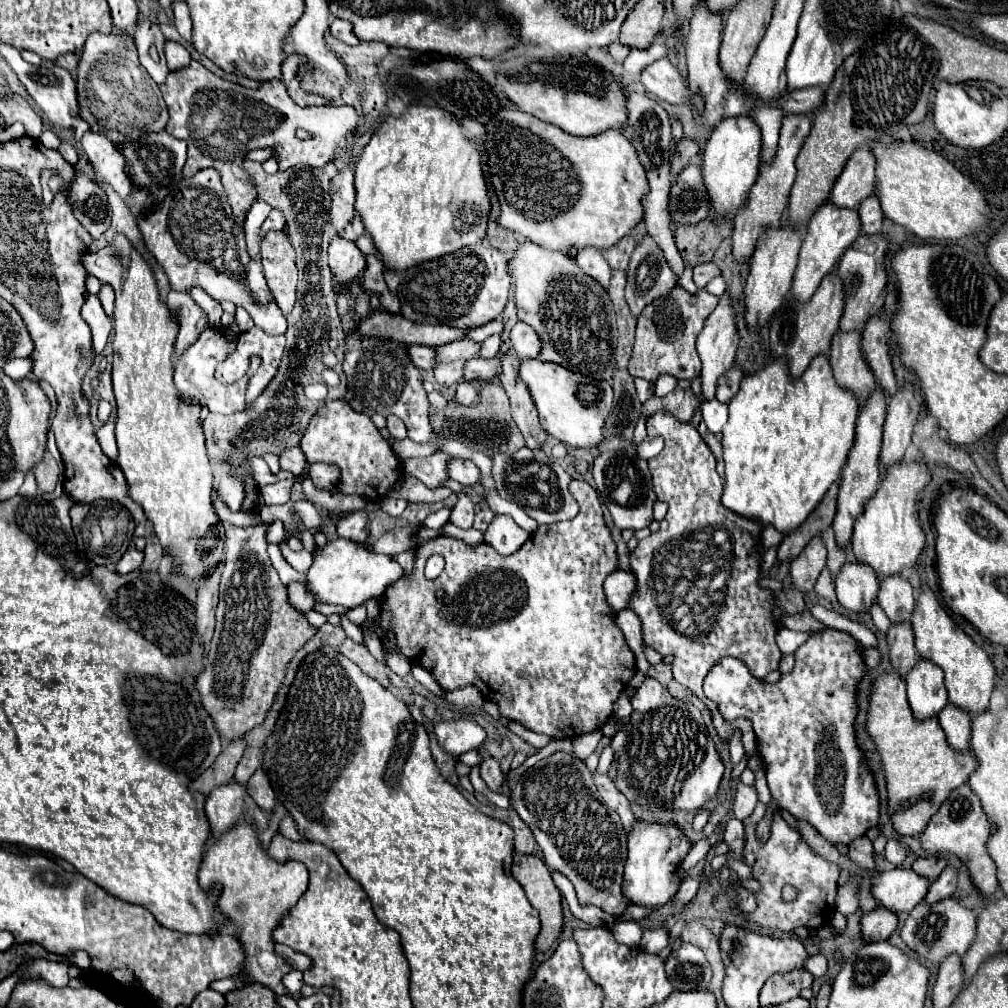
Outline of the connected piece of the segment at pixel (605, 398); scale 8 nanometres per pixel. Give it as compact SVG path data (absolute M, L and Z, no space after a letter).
M523 359L519 365L519 377L527 381L539 411L539 421L547 433L577 449L595 449L605 441L603 425L613 405L613 389L607 381L597 381L557 363L543 363L539 359Z

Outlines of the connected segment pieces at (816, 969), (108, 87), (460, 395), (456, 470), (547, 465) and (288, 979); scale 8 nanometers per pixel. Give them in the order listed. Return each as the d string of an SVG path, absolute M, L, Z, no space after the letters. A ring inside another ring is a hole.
M813 955L807 959L804 968L813 975L813 977L823 977L827 973L827 957L823 955Z
M93 31L85 41L77 67L77 93L81 117L91 125L91 131L105 133L117 147L125 141L137 141L147 131L161 131L167 125L169 113L157 83L139 65L133 37L111 31L103 35Z
M461 381L461 383L457 385L455 399L457 399L461 405L477 405L477 403L479 403L477 389L475 389L469 381Z
M459 457L449 461L449 475L451 475L451 479L455 479L455 481L459 481L463 485L469 485L469 487L481 485L481 471L479 471L479 467L473 465L471 461L463 461Z
M521 447L515 453L495 453L493 461L493 479L499 495L511 503L517 503L525 513L537 519L537 523L557 523L565 519L573 519L579 513L577 501L569 493L571 475L553 459L547 459L547 451L543 447L529 449ZM527 473L529 489L527 489Z
M293 969L289 975L285 975L283 983L285 983L285 987L291 987L291 993L301 991L301 987L303 987L303 983L305 983L305 981L303 981L303 971Z

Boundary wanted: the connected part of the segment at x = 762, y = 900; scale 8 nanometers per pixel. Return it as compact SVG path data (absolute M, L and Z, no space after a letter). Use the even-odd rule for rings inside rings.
M757 803L755 813L745 819L747 829L747 847L745 847L745 863L753 869L755 879L763 885L763 891L757 893L757 911L753 911L749 917L751 923L757 923L761 927L771 927L779 931L793 931L797 927L809 927L809 929L821 929L825 923L831 921L831 915L835 911L835 895L837 895L837 879L839 879L839 867L827 859L823 859L819 853L815 853L805 839L789 827L789 823L781 817L781 813L773 813L771 819L771 835L767 841L759 841L757 837L757 823L763 821L767 815L767 805ZM789 885L797 889L797 897L791 903L785 903L781 899L781 889Z

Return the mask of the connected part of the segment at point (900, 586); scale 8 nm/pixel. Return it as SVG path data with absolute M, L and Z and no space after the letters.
M901 573L887 575L879 581L877 601L891 621L907 621L915 607L913 587Z

